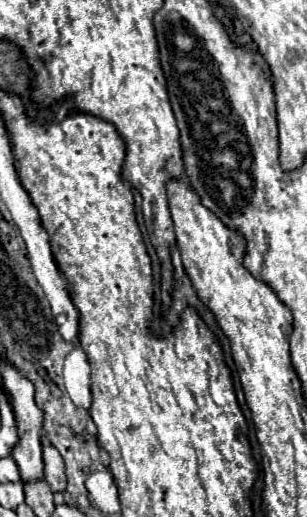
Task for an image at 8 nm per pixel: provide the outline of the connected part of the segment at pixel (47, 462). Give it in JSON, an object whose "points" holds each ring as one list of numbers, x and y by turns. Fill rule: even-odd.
{"points":[[44,446,44,476,50,484,52,492,66,490,66,474,64,474,64,460,54,446]]}

